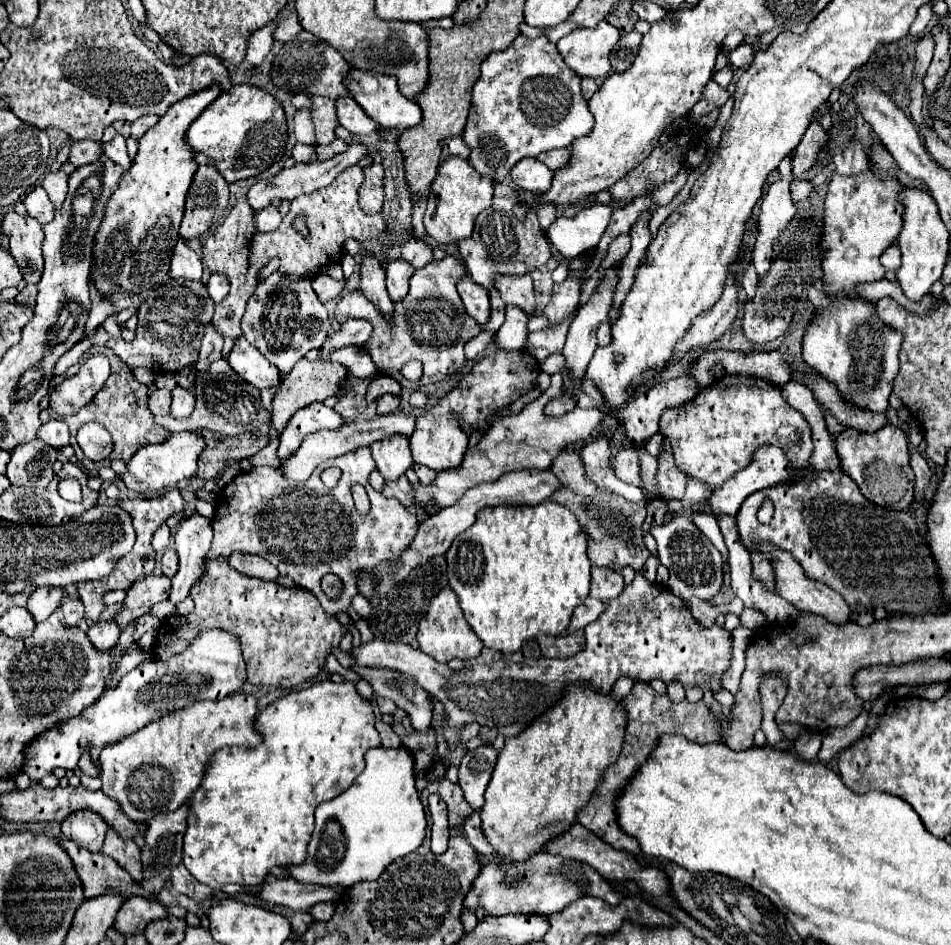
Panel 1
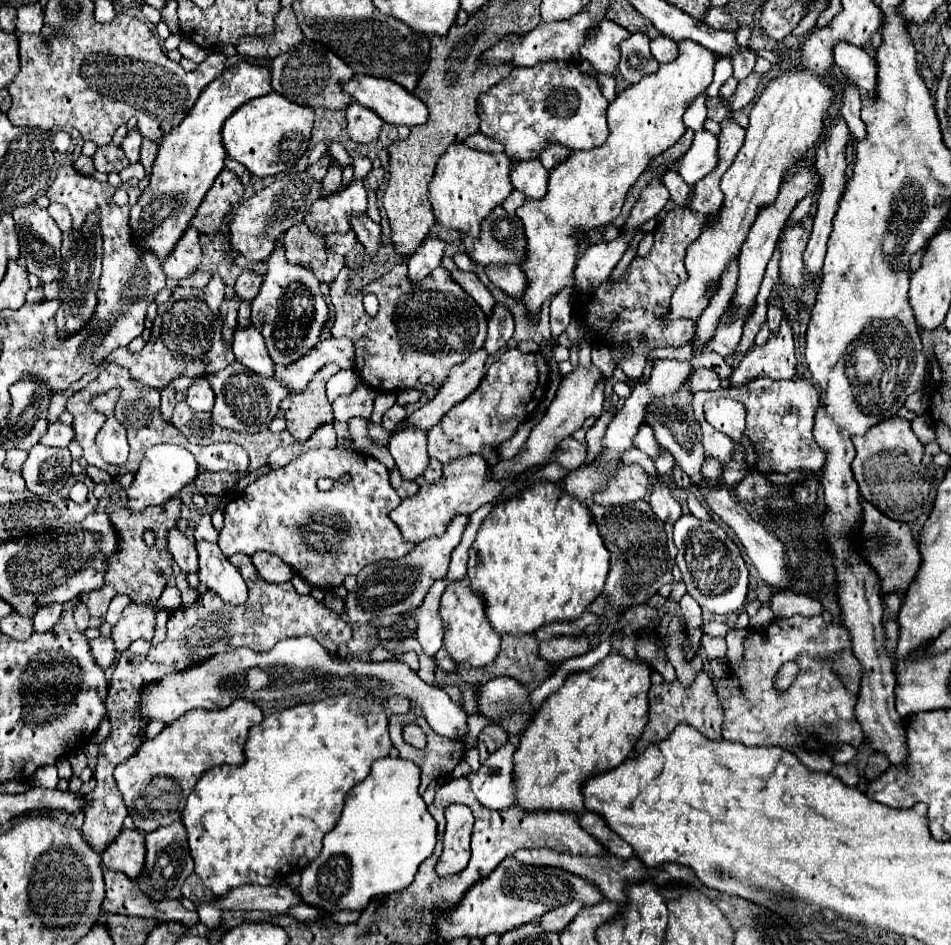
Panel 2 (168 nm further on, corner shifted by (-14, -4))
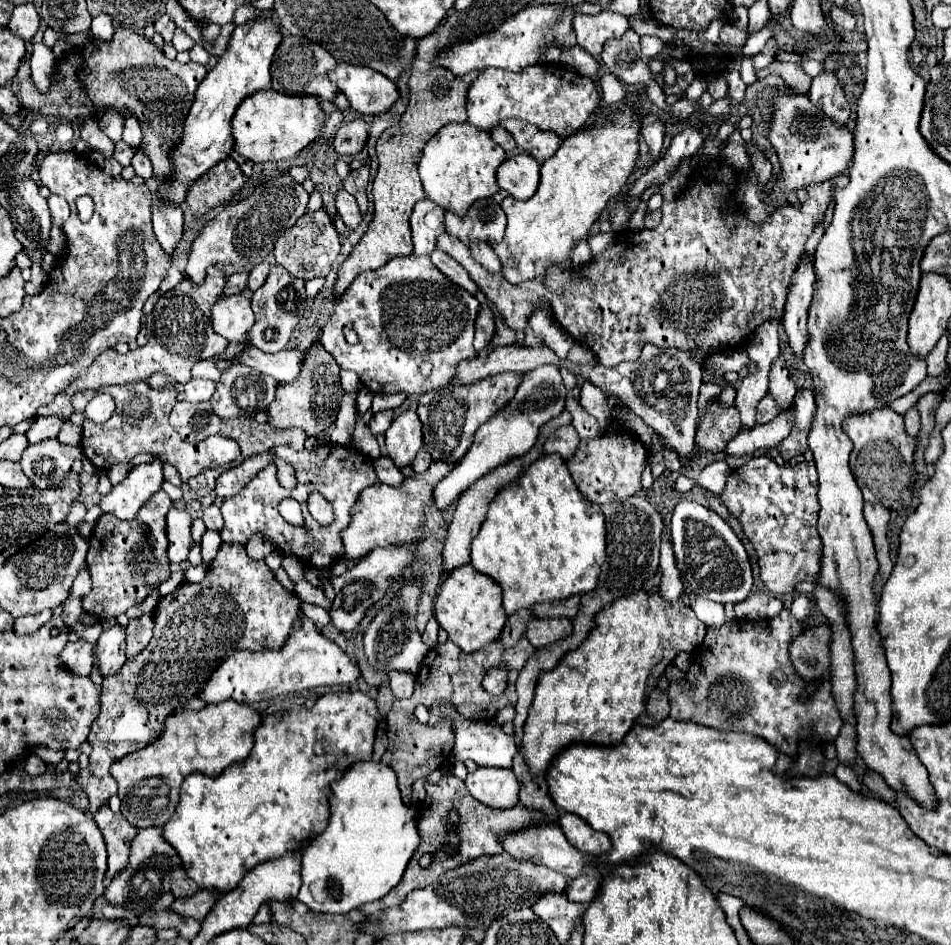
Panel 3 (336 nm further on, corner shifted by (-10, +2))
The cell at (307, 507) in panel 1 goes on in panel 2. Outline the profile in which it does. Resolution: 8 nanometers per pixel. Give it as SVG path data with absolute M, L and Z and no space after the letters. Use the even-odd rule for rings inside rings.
M314 449L298 455L288 465L270 471L250 483L236 499L226 505L224 527L220 531L218 545L226 557L234 553L252 555L254 551L276 553L284 563L288 563L300 577L320 589L334 589L342 585L346 575L358 575L366 565L380 559L398 559L414 549L406 543L398 527L390 521L388 513L398 507L400 497L388 481L388 469L370 455L350 455L340 449ZM342 475L350 475L348 483L340 483ZM318 477L330 477L332 489L316 489Z

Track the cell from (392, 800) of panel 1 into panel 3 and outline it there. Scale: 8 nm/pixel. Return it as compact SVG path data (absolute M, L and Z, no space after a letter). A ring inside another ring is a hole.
M366 761L352 765L352 769L348 769L344 777L332 785L330 809L330 823L324 833L302 849L302 887L298 901L322 913L348 913L364 903L384 897L400 883L408 861L420 845L416 807L402 801L394 769L382 761Z

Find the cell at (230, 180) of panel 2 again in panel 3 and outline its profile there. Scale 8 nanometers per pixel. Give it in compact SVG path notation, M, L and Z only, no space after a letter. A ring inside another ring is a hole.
M232 157L220 161L190 187L186 201L192 215L204 217L212 209L232 201L232 197L244 187L244 181L246 177Z

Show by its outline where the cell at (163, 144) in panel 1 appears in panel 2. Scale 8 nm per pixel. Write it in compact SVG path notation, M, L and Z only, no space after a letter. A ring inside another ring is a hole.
M244 61L232 65L202 91L198 103L190 109L186 119L174 131L162 137L158 145L158 157L152 167L150 185L130 213L130 227L134 229L134 237L140 247L154 251L160 261L170 255L174 243L190 225L194 211L200 207L206 191L224 169L224 159L228 155L220 135L224 121L246 101L262 97L270 91L272 85L268 67Z

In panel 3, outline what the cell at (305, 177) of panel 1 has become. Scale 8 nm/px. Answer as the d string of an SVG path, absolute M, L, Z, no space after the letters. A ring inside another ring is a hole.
M288 173L276 175L266 183L258 185L252 195L242 201L224 205L224 209L206 223L206 227L196 237L188 265L186 277L194 283L202 283L208 265L234 265L238 269L252 269L258 263L274 263L274 241L278 235L298 221L298 213L304 213L308 205L308 191L302 183L294 181Z

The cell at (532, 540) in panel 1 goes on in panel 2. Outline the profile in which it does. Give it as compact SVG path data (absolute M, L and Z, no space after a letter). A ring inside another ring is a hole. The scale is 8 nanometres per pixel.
M536 481L534 485L526 487L520 495L512 497L512 499L506 499L502 503L498 503L490 515L484 519L478 535L476 535L476 541L470 549L470 561L468 561L468 577L470 577L470 585L474 591L482 591L482 597L486 599L486 615L492 623L492 627L500 633L500 635L506 635L506 633L512 633L512 635L520 635L520 633L534 633L538 627L542 627L544 623L552 623L552 621L570 621L570 619L578 619L586 607L602 593L604 589L604 581L606 581L606 575L608 575L608 561L610 561L610 553L608 549L604 547L604 541L598 533L598 527L590 515L590 509L586 503L582 503L580 499L568 495L558 483L550 483L550 481Z

